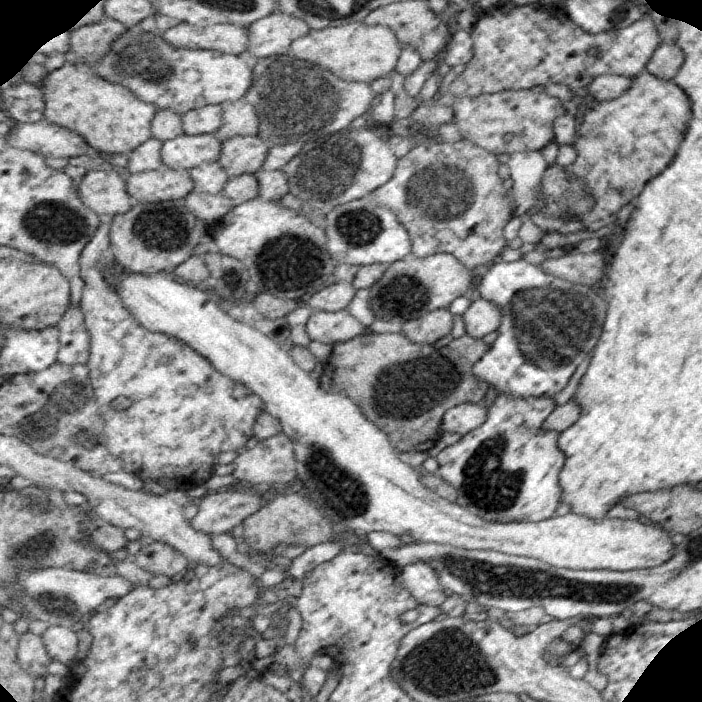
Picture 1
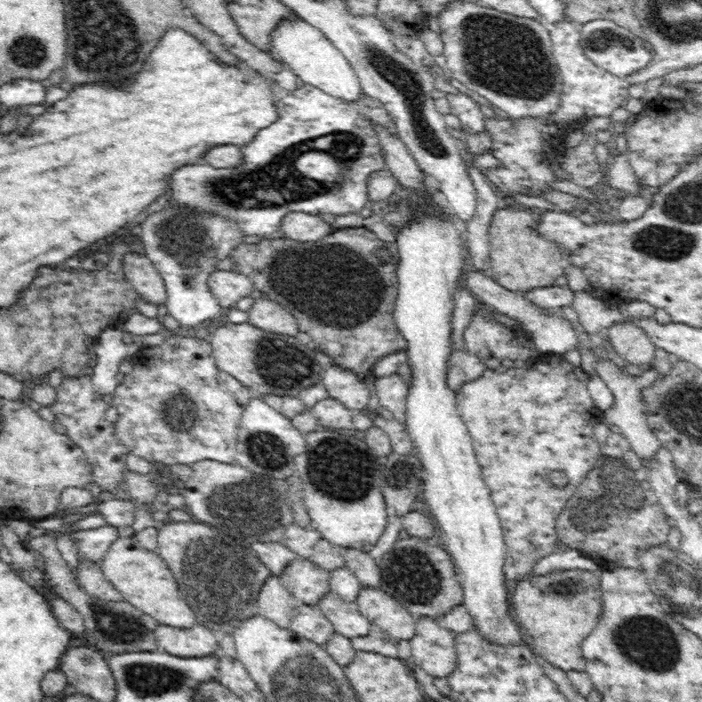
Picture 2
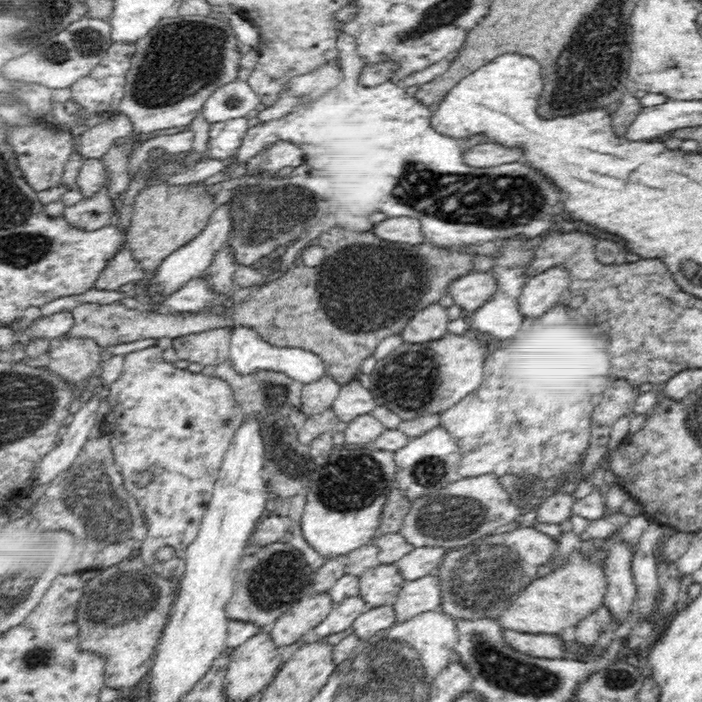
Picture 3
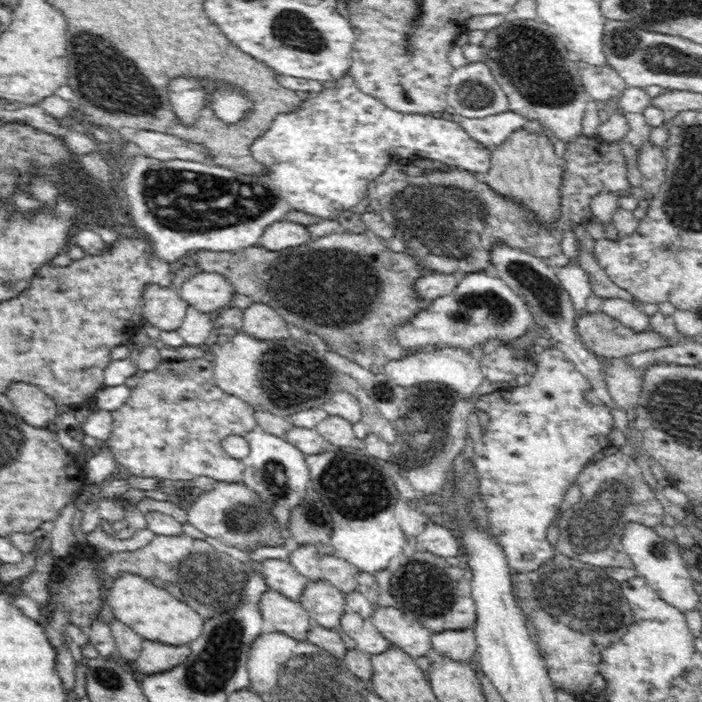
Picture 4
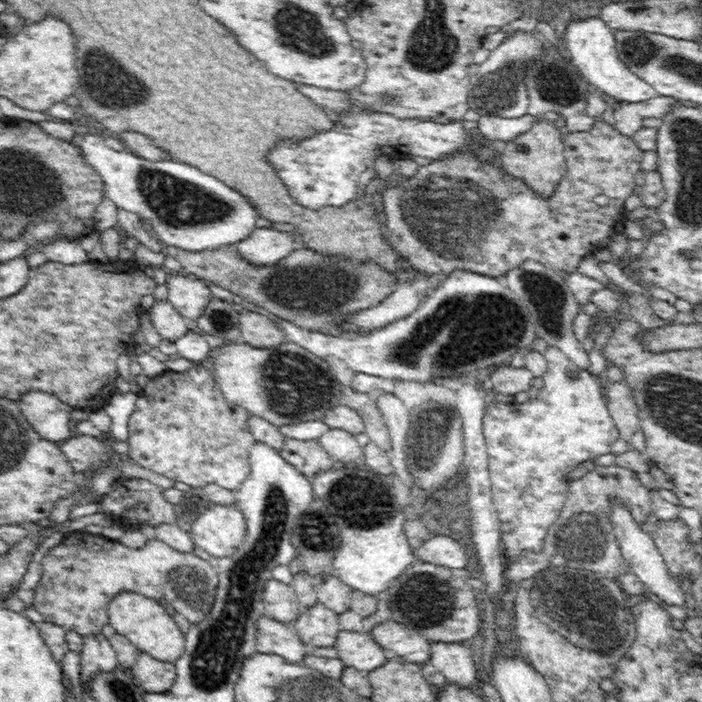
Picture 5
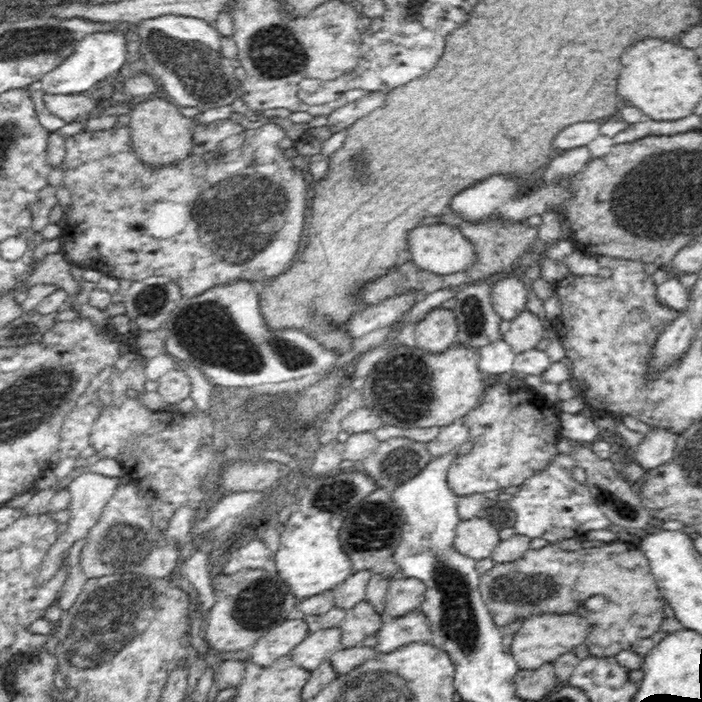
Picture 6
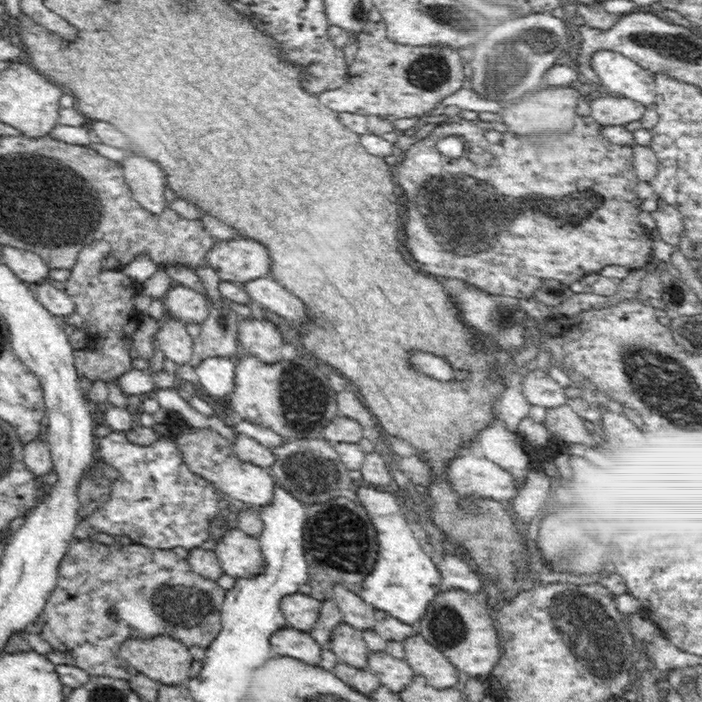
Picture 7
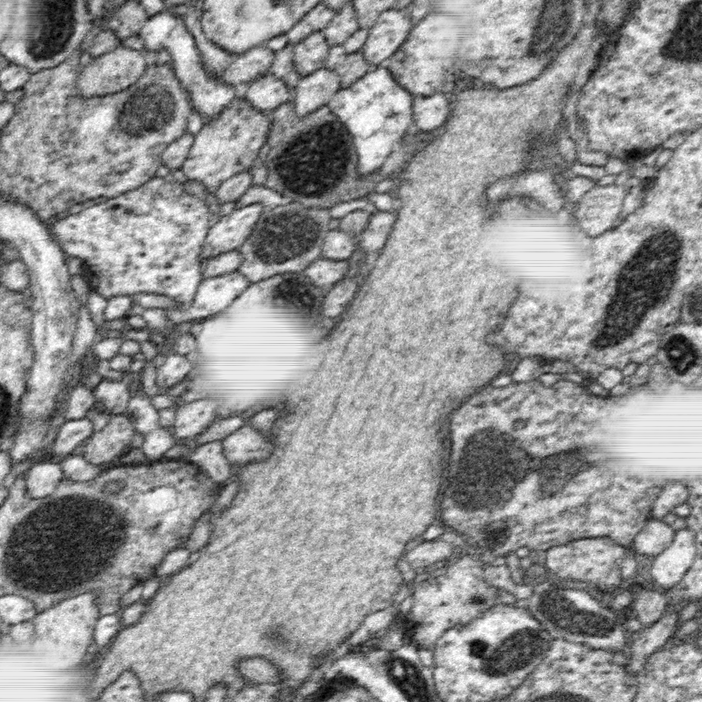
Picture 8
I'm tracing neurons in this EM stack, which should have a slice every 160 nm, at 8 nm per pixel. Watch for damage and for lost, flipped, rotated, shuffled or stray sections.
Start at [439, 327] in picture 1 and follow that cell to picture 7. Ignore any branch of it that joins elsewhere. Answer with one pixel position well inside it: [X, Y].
[263, 340]

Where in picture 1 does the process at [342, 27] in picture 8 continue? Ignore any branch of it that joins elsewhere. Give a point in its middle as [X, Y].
[185, 151]

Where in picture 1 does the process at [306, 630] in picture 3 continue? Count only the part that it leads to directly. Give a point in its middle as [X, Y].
[165, 184]

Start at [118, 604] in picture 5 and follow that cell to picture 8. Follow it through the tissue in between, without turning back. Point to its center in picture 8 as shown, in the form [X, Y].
[116, 70]

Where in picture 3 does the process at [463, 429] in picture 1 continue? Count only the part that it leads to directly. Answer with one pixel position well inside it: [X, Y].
[406, 230]

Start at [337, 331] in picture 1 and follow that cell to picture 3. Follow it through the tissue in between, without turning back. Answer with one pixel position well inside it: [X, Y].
[354, 398]

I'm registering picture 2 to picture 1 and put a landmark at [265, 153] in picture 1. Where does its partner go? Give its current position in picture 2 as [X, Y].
[280, 555]

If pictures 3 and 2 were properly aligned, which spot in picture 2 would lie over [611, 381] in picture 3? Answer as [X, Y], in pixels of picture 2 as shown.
[91, 390]

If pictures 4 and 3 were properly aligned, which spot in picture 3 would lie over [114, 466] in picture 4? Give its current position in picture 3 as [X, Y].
[589, 463]

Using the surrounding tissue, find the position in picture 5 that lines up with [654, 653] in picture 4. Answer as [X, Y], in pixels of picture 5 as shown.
[651, 659]

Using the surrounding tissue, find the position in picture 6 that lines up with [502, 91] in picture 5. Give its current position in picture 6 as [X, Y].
[210, 83]

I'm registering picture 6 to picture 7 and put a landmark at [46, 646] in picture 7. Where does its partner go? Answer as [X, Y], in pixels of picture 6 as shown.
[661, 635]

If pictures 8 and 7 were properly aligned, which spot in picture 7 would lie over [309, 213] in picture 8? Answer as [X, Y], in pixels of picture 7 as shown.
[335, 499]

